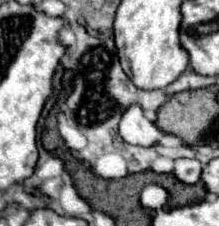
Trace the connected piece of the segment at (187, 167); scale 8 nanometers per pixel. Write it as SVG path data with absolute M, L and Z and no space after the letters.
M175 160L175 178L183 184L197 184L201 178L201 162L199 160Z

